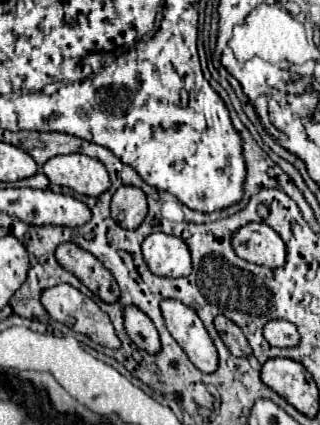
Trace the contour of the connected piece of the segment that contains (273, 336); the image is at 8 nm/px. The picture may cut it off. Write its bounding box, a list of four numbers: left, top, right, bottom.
[264,320,300,348]

